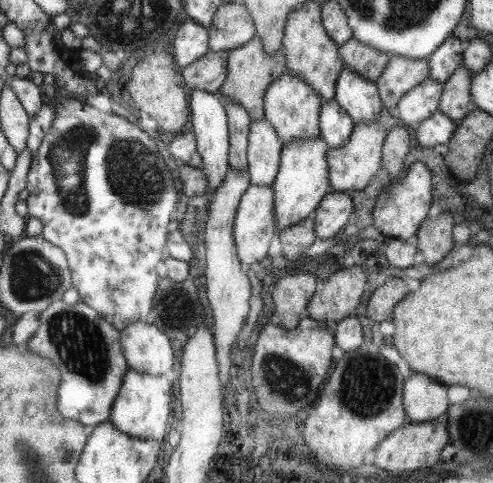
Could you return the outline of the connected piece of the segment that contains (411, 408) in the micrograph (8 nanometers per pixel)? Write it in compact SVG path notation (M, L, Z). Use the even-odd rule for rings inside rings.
M410 372L402 384L402 406L413 424L431 422L445 412L445 388L419 372Z

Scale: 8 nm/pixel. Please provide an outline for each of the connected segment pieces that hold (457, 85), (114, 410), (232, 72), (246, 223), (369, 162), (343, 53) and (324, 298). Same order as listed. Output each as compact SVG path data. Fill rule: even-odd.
M459 65L443 83L437 111L455 123L460 121L471 108L470 84L469 68Z
M128 370L111 407L111 424L131 438L161 440L169 418L169 378Z
M254 35L243 46L228 51L227 74L219 90L217 90L219 98L222 99L222 96L225 96L226 98L235 100L235 102L239 102L247 110L251 121L261 120L265 114L263 110L263 99L266 94L266 88L274 80L277 80L279 76L282 76L285 69L286 57L283 56L283 50L280 48L275 54L267 56L263 52L262 41L257 38L257 35Z
M250 184L239 201L237 215L234 219L233 236L238 258L247 266L253 262L263 260L269 240L277 236L279 228L275 228L274 222L275 194L270 186L255 186Z
M382 106L379 118L375 122L354 124L343 146L327 150L327 180L331 182L332 192L351 194L355 190L363 190L370 183L381 166L382 147L385 146L386 140L383 124L388 118L390 118L389 109Z
M351 38L338 47L339 56L342 57L342 66L351 72L363 76L365 80L375 82L382 71L385 70L392 54L373 50L359 40Z
M355 264L351 268L343 267L331 273L307 303L309 318L333 325L347 318L356 310L363 296L366 280L363 270Z

